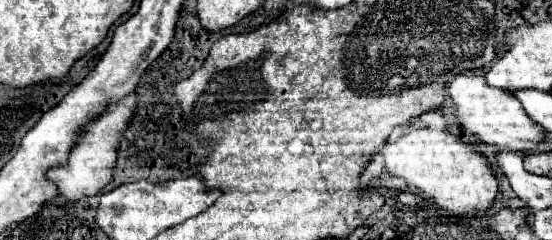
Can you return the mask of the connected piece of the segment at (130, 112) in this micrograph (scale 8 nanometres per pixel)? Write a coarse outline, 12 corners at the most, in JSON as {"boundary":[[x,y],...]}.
{"boundary":[[136,93],[108,105],[52,169],[60,203],[74,205],[110,183]]}

